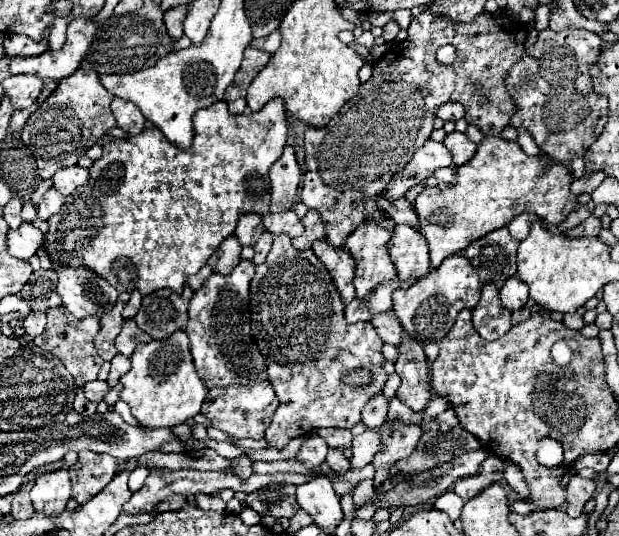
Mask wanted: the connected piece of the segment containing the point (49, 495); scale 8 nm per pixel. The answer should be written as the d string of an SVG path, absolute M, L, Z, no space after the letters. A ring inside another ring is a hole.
M53 470L39 474L31 490L31 502L35 510L45 514L57 514L65 510L67 500L71 498L71 482L67 470Z

